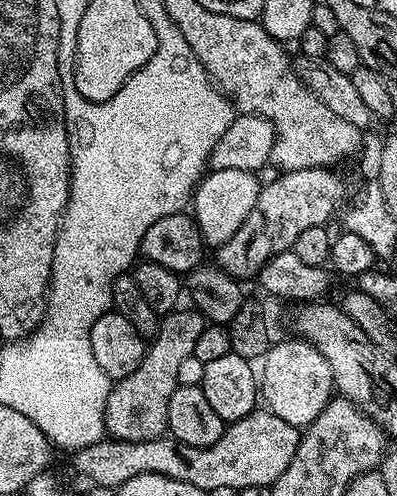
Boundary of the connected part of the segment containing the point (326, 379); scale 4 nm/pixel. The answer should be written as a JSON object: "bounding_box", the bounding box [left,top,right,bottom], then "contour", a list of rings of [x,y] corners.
{"bounding_box":[261,340,333,427],"contour":[[[276,340],[268,349],[267,356],[262,358],[261,401],[273,415],[285,419],[285,423],[306,427],[331,402],[333,382],[329,363],[325,363],[325,355],[321,355],[321,351],[317,351],[317,347],[308,341],[294,340]]]}

